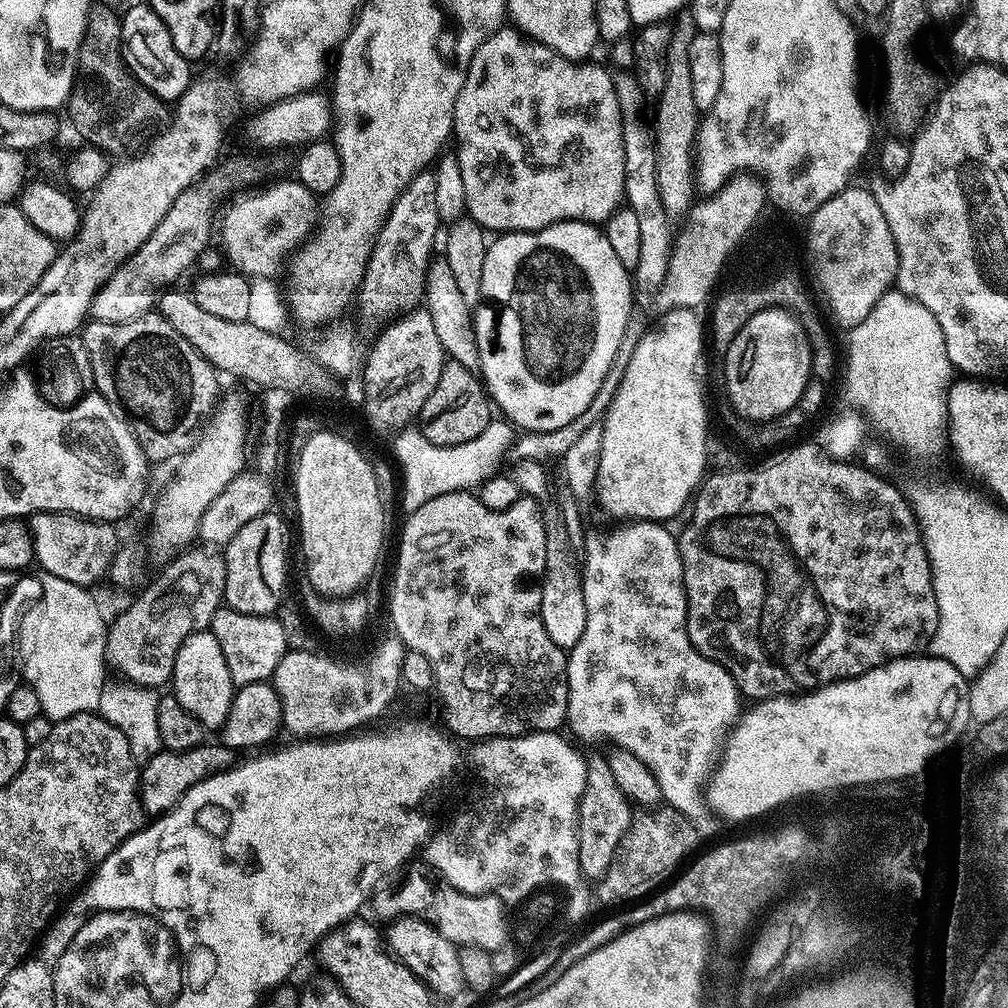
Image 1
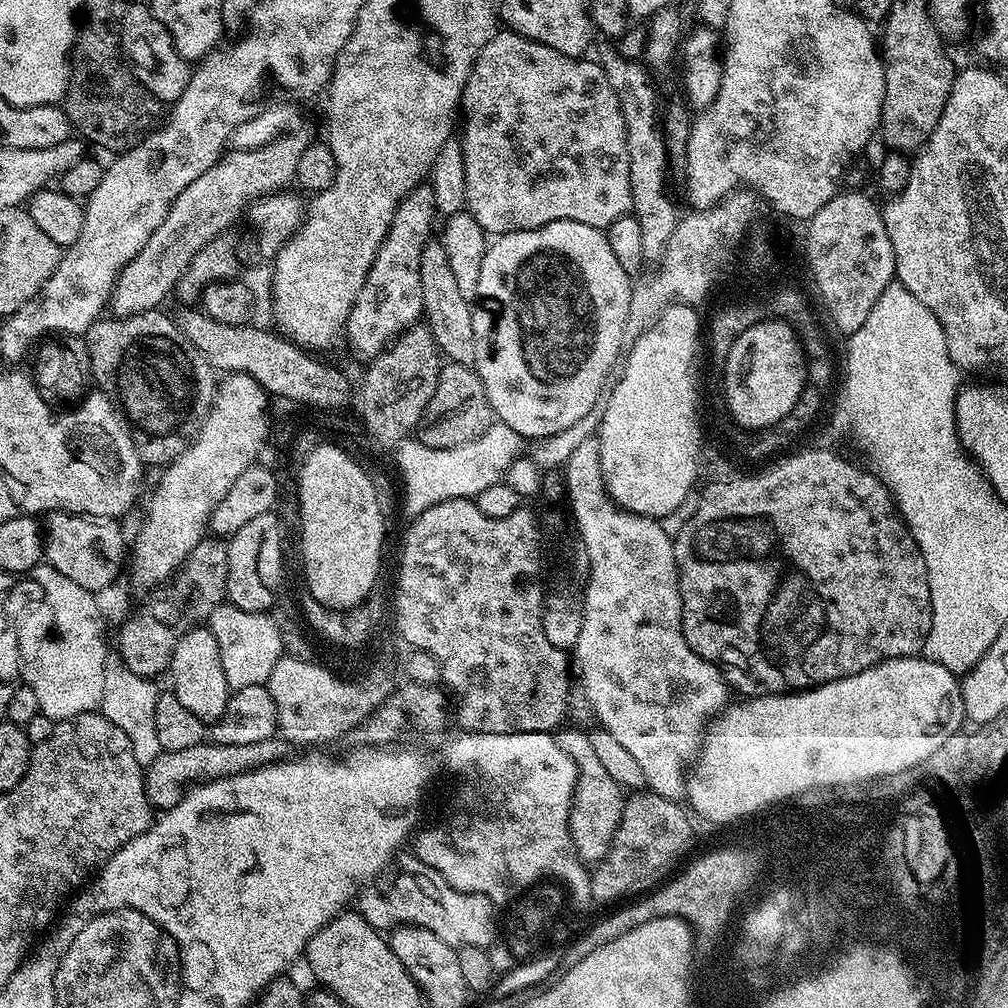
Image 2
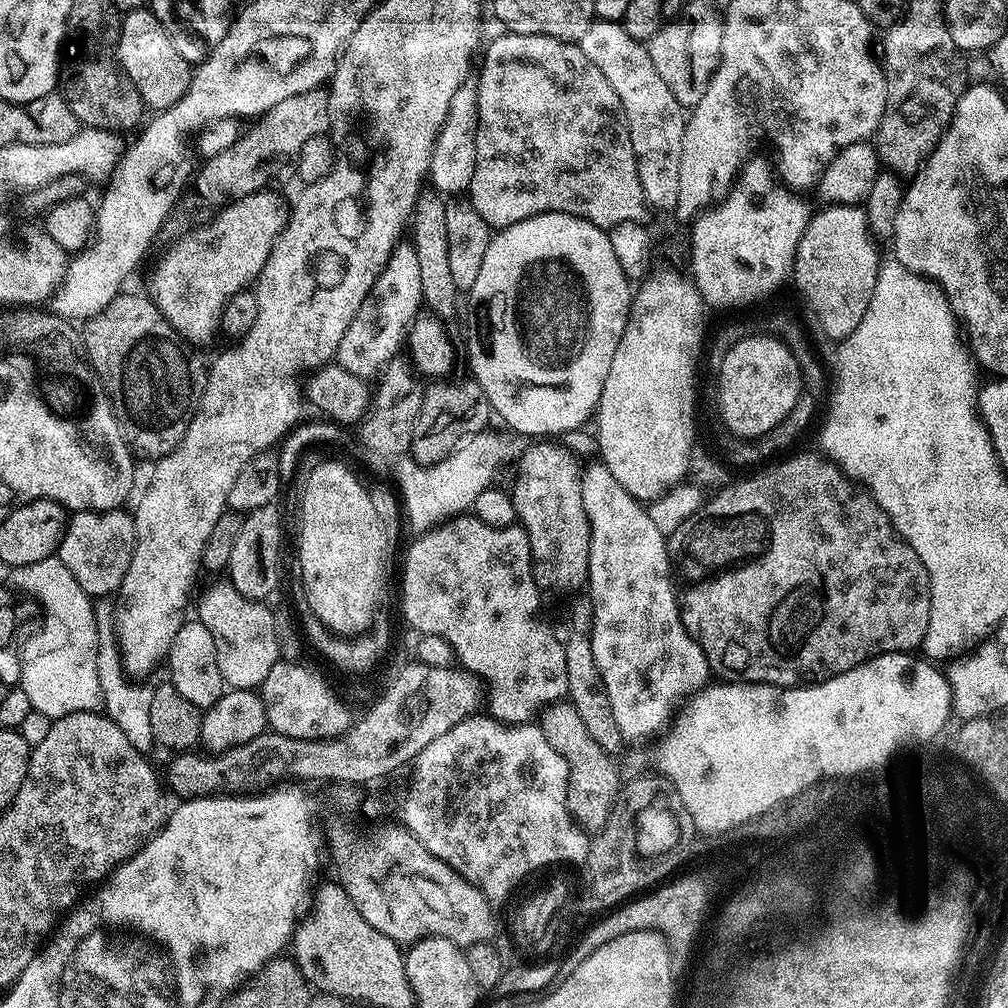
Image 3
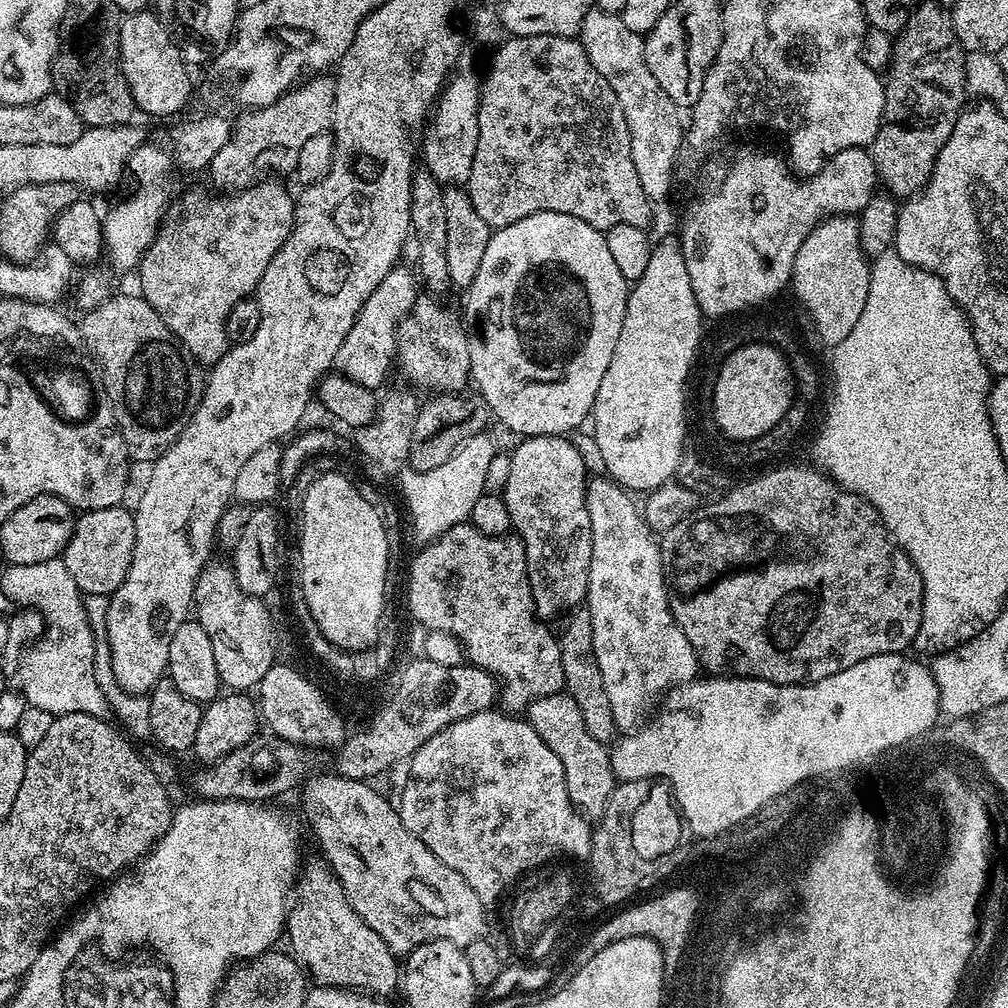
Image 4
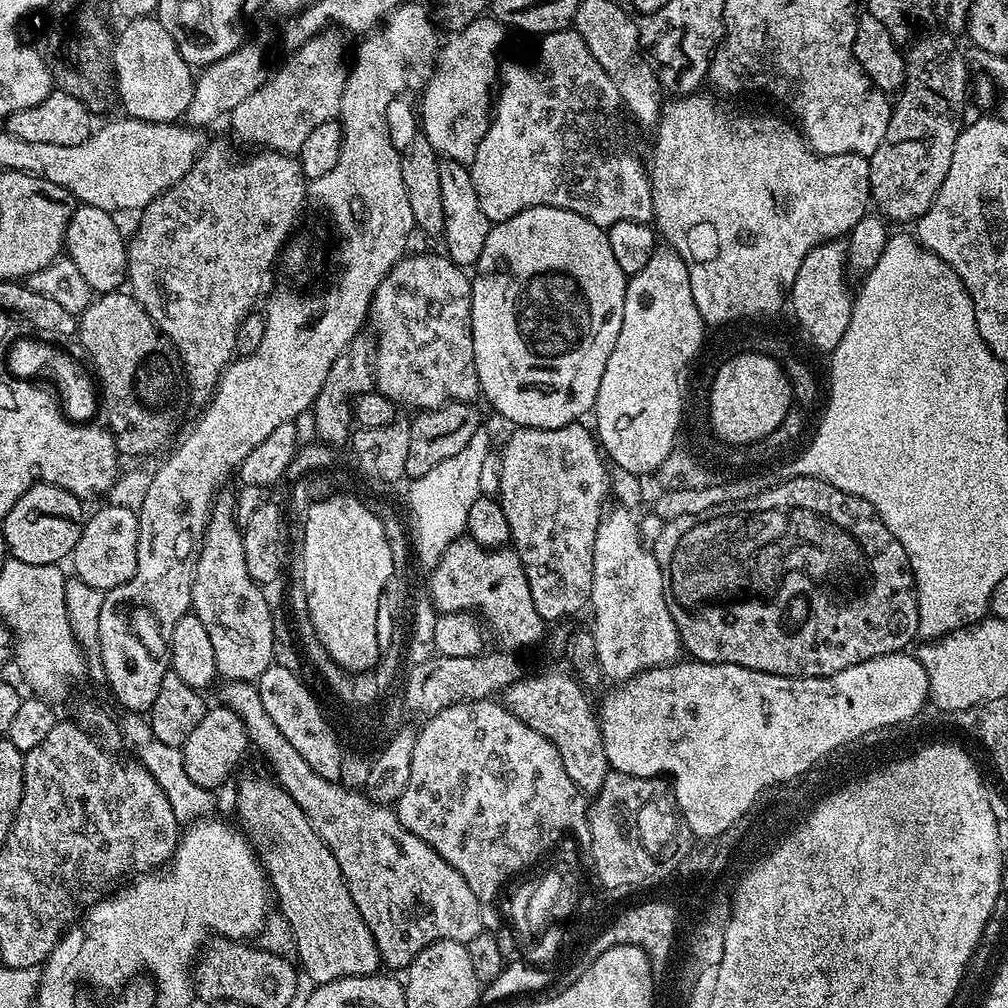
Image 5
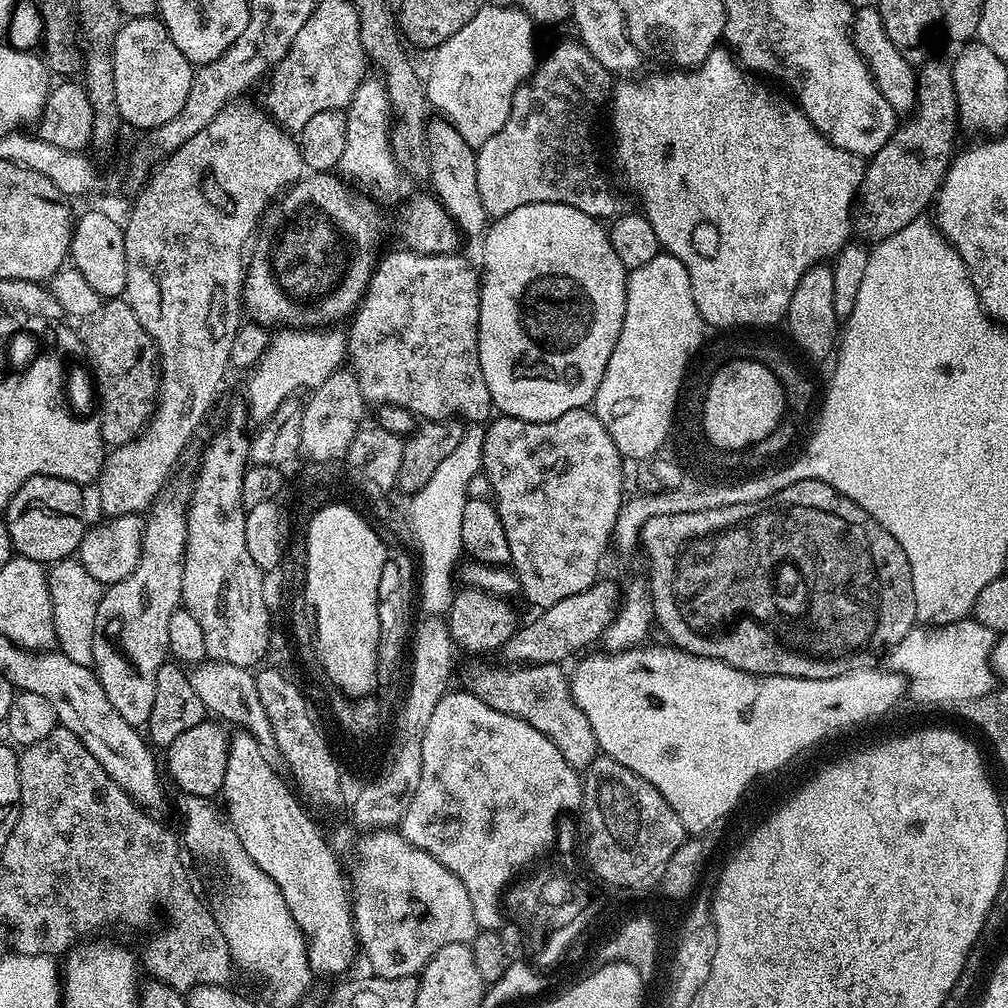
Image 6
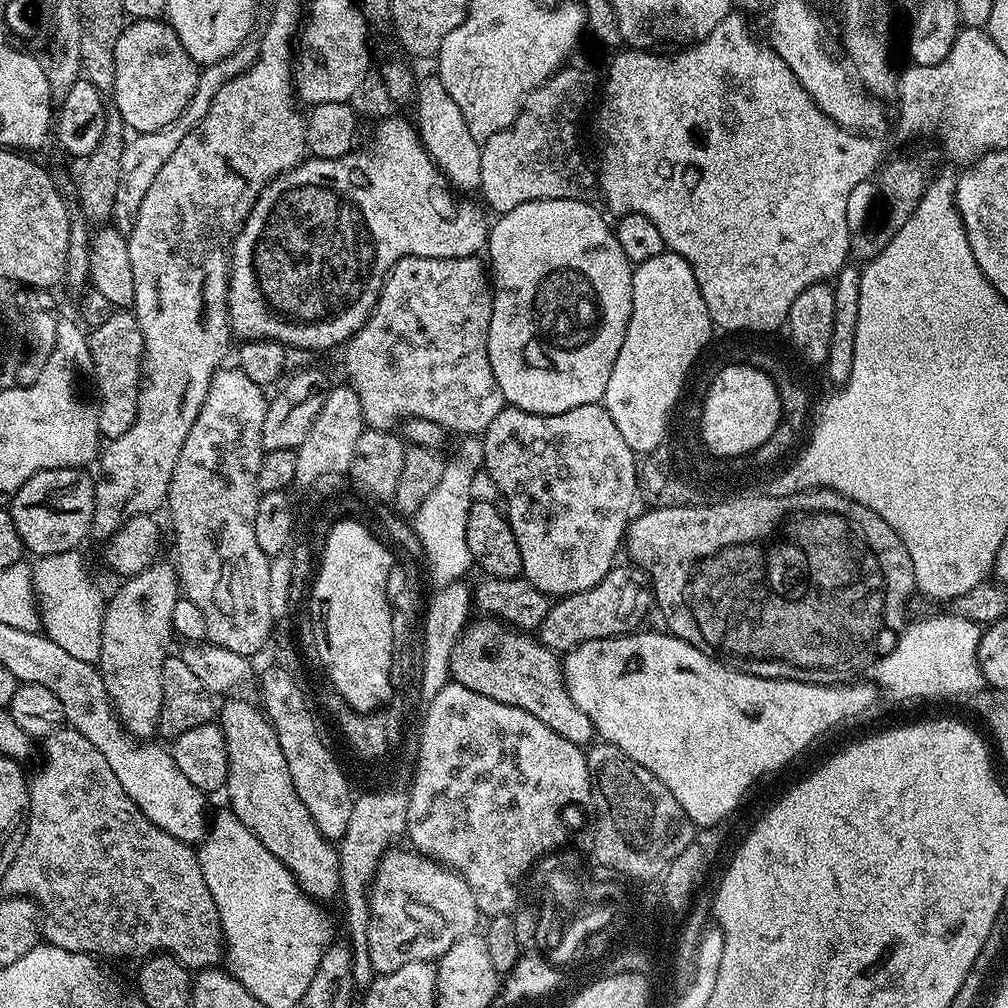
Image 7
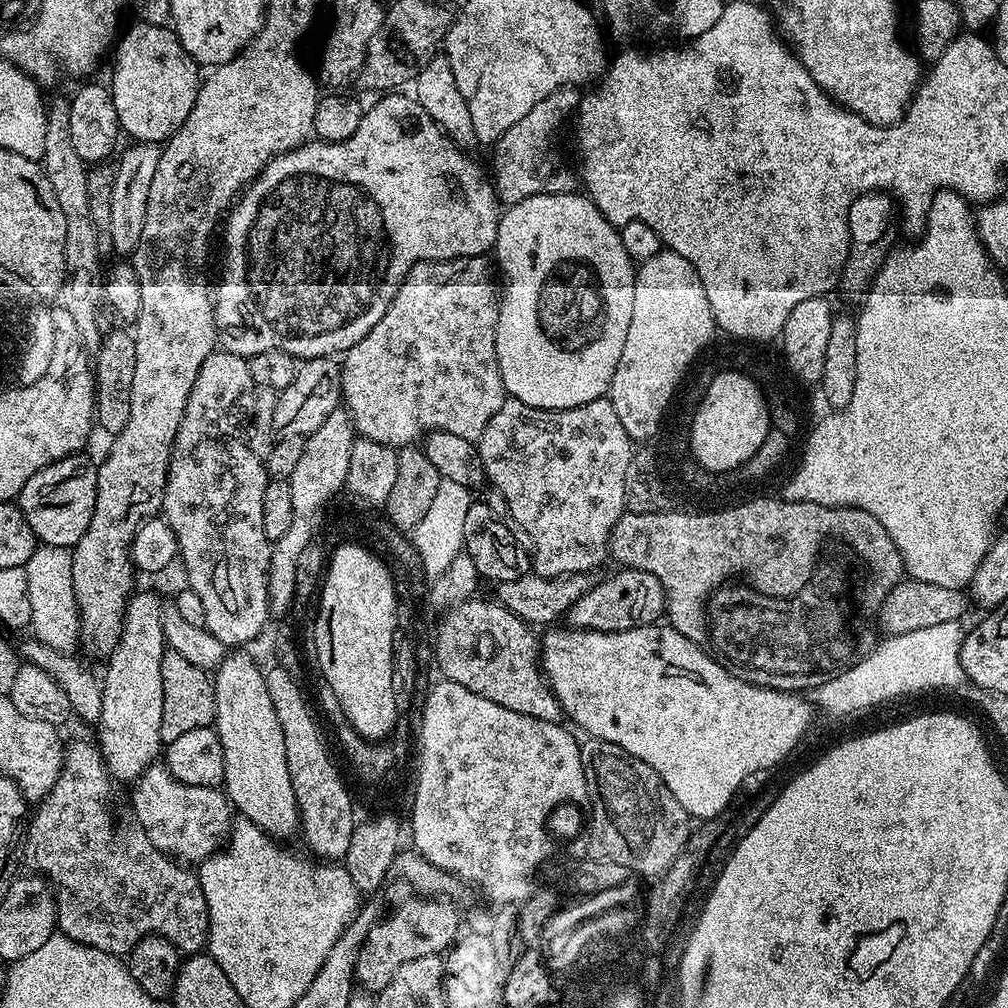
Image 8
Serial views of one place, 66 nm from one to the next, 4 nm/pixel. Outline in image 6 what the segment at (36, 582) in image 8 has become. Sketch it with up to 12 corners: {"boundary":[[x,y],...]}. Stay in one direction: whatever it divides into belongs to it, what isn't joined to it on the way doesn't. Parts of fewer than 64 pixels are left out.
{"boundary":[[79,559],[48,572],[57,647],[94,666],[104,586]]}

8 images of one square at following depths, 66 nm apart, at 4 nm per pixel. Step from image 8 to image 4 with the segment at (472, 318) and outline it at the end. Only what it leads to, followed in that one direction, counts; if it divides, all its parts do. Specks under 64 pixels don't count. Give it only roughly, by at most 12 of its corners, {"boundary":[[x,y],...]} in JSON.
{"boundary":[[421,295],[400,321],[395,363],[413,389],[464,392],[468,333]]}

